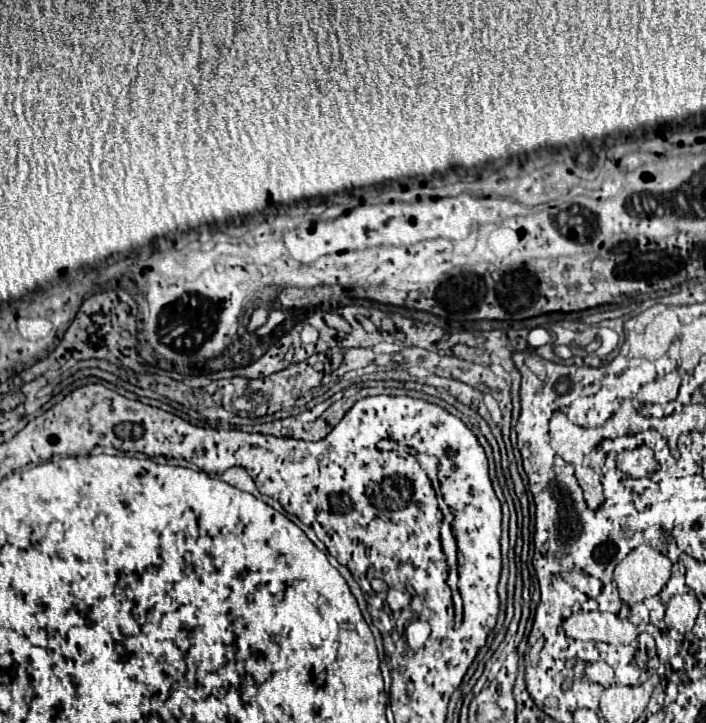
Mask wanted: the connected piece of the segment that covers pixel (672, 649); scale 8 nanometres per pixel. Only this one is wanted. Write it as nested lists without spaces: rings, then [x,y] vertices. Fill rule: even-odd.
[[[661,633],[658,636],[653,636],[656,644],[656,648],[659,656],[659,660],[662,662],[667,661],[672,656],[676,655],[676,641],[670,637],[661,637]]]

